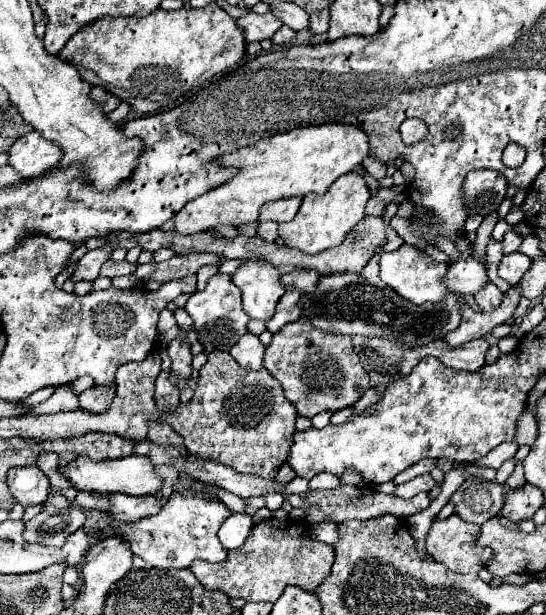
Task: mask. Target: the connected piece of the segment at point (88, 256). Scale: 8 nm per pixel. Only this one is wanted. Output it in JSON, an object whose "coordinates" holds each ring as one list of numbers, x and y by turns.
{"coordinates":[[99,247,99,249,91,249,89,253,85,253,79,259,79,265,73,273,73,281,95,281,99,277,99,269,101,265,111,257,111,247]]}

